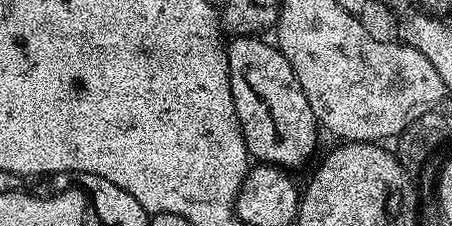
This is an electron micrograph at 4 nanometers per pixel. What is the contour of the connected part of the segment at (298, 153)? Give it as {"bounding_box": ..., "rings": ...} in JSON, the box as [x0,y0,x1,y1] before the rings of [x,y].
{"bounding_box":[226,36,318,170],"rings":[[[260,36],[229,39],[226,51],[234,110],[238,114],[249,157],[285,170],[306,163],[316,148],[318,125],[290,62],[286,62],[275,43],[268,41],[267,44]]]}

